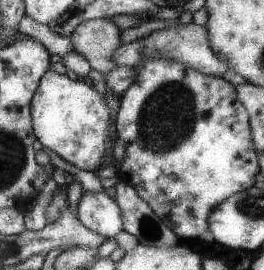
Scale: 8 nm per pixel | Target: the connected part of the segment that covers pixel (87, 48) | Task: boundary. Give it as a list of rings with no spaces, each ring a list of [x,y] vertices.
[[[109,18],[87,20],[72,33],[72,42],[93,70],[112,72],[115,52],[122,46],[122,29]]]

